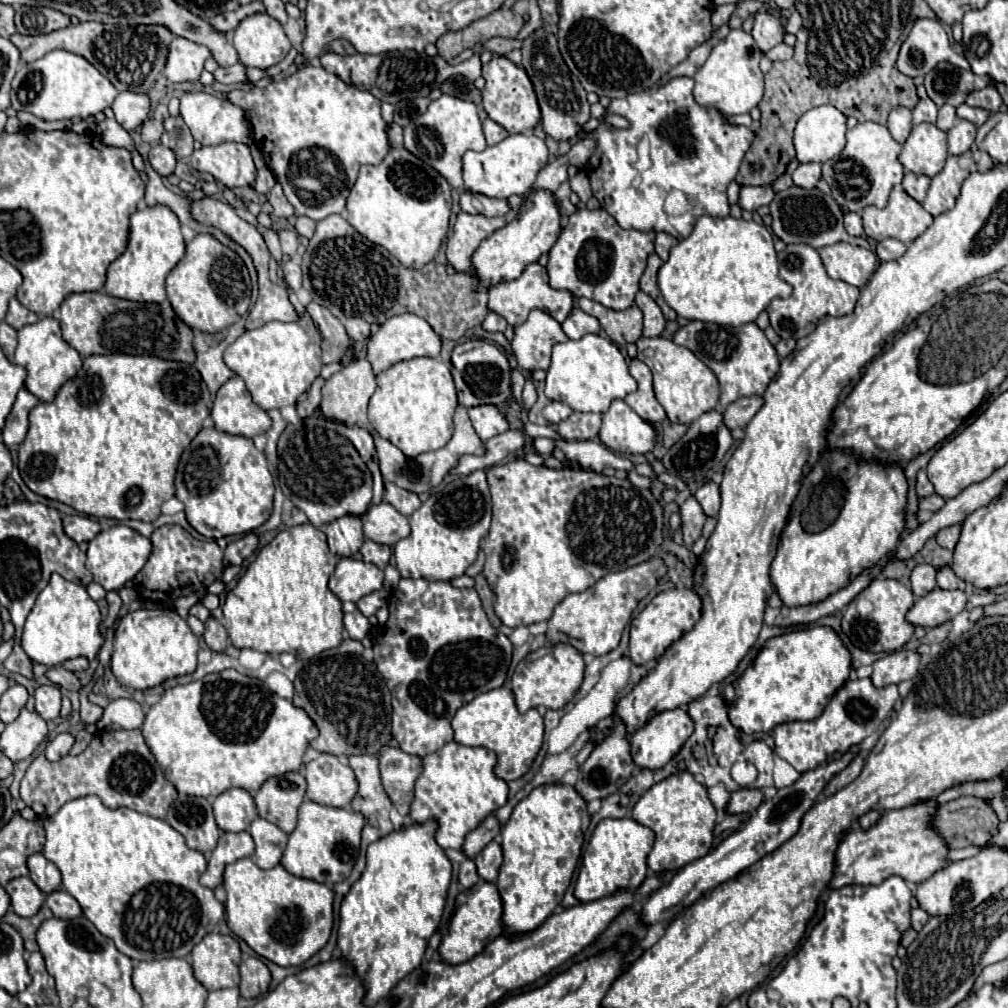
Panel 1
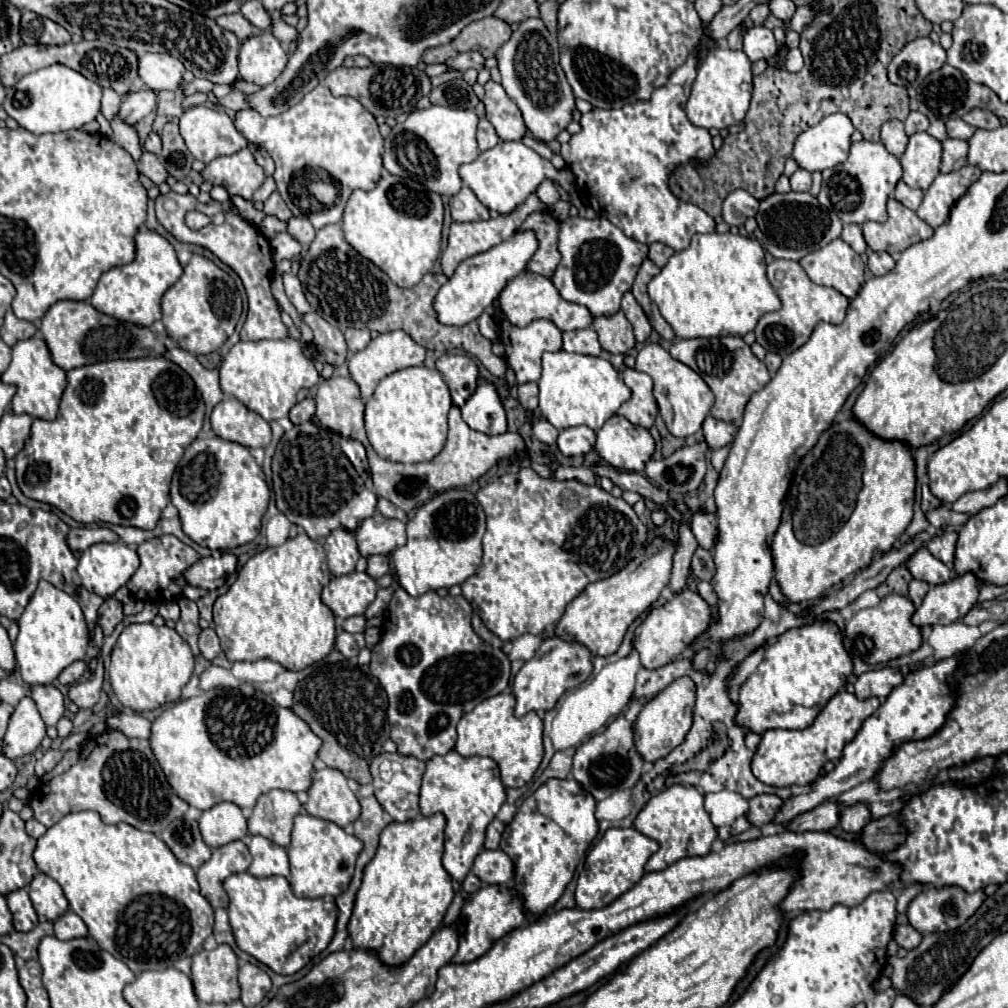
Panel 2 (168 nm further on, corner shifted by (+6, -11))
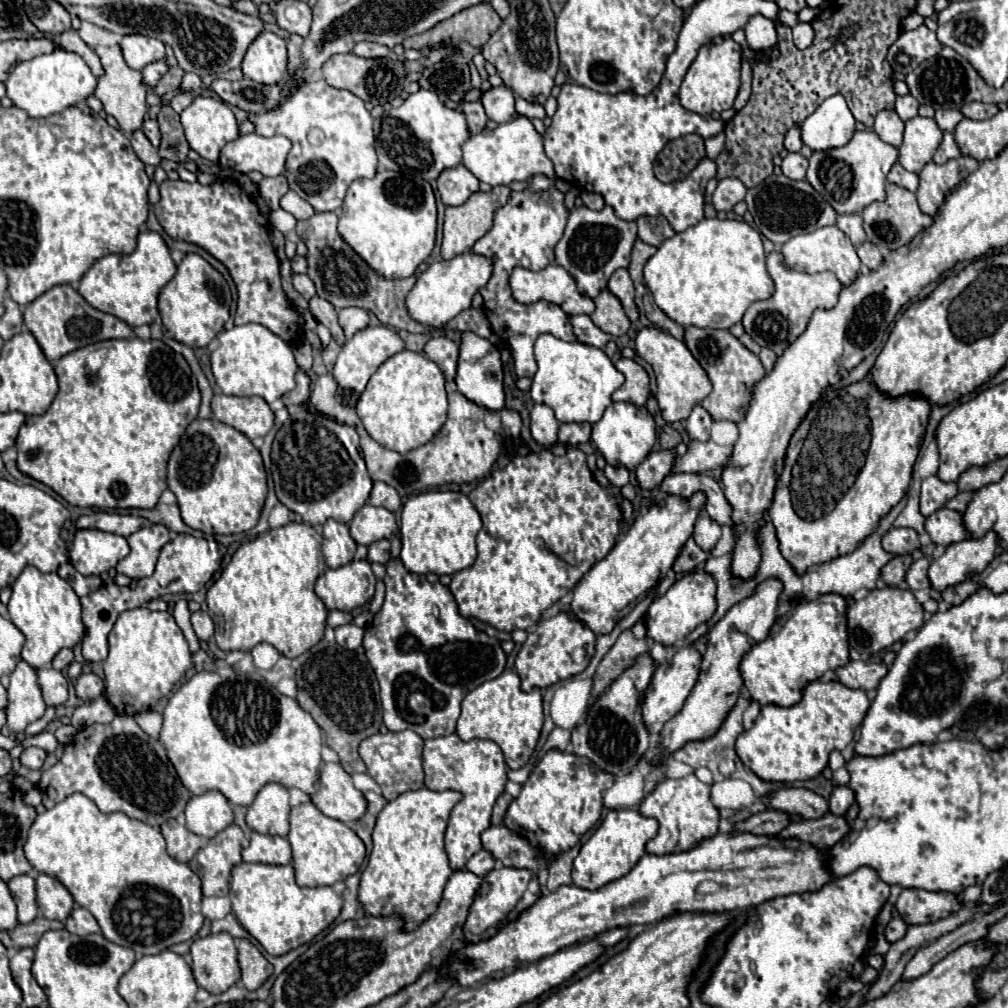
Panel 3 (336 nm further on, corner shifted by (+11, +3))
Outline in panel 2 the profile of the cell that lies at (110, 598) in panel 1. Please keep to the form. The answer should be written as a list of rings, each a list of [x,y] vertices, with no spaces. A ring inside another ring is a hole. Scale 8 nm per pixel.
[[[77,660],[77,662],[73,662],[71,666],[67,666],[61,674],[59,674],[59,682],[61,684],[75,684],[77,680],[81,680],[83,676],[85,676],[85,672],[88,671],[88,665],[85,660]]]

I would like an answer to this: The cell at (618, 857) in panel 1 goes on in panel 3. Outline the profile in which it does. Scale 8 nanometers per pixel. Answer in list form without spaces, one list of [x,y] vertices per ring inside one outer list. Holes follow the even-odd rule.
[[[610,810],[596,832],[582,844],[578,856],[574,858],[572,878],[580,888],[596,890],[612,880],[628,874],[634,864],[646,854],[646,842],[658,832],[656,818],[646,818],[638,810]]]

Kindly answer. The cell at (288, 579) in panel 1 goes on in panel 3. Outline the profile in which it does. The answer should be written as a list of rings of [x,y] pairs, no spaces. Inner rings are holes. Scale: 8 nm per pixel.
[[[290,522],[286,526],[268,530],[256,540],[242,544],[234,552],[230,564],[224,568],[222,576],[208,588],[208,596],[206,596],[208,612],[216,624],[214,638],[220,650],[248,652],[260,642],[268,642],[286,658],[296,658],[322,640],[328,610],[314,592],[316,578],[326,570],[320,544],[322,544],[322,536],[310,524]]]

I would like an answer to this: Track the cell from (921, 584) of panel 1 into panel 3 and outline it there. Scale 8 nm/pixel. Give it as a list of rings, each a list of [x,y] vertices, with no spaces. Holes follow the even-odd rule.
[[[922,556],[918,560],[914,560],[914,564],[910,566],[908,574],[906,574],[906,582],[910,584],[910,590],[922,590],[922,588],[930,588],[930,580],[928,580],[928,566],[930,566],[930,558]]]

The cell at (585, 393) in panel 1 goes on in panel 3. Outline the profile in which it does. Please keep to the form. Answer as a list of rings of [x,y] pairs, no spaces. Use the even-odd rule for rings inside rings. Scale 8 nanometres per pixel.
[[[540,334],[534,344],[534,354],[538,372],[532,378],[530,396],[536,404],[550,406],[560,422],[598,422],[612,404],[612,392],[624,382],[624,376],[614,368],[604,350],[588,344],[564,342],[552,334]]]

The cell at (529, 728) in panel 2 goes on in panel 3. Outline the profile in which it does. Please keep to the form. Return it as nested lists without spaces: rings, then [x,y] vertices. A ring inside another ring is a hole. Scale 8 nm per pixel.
[[[504,670],[498,678],[480,684],[472,692],[468,692],[462,700],[462,714],[458,718],[456,732],[462,740],[482,738],[492,740],[504,752],[508,768],[522,768],[532,756],[540,730],[544,722],[542,712],[542,692],[540,688],[532,688],[524,692],[520,688],[520,676],[514,670]]]

